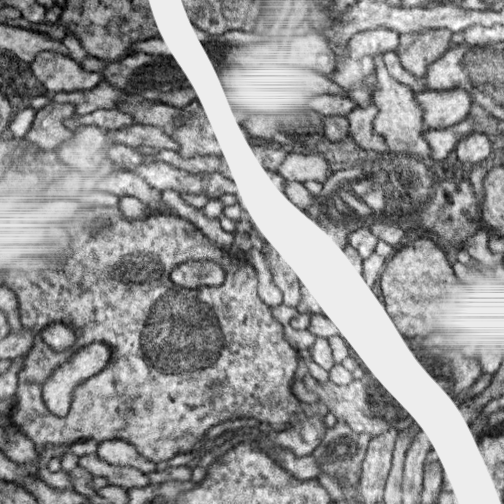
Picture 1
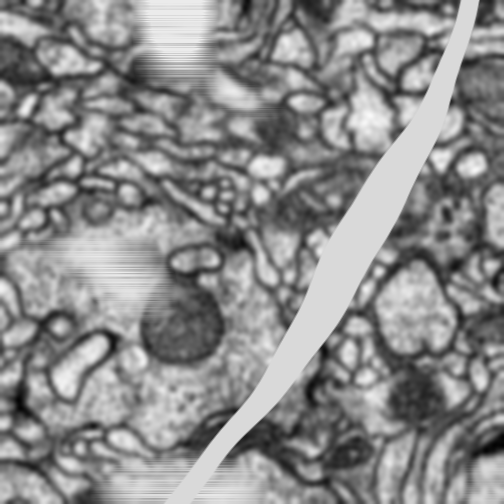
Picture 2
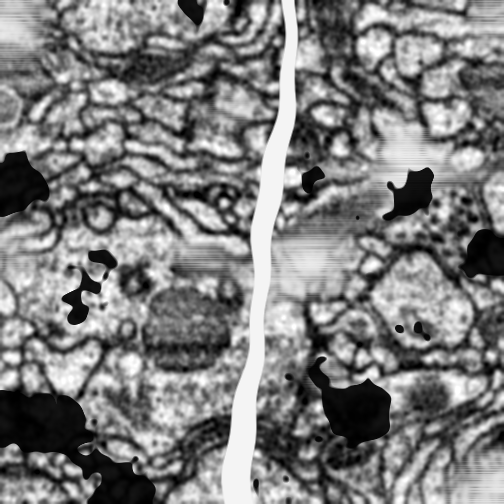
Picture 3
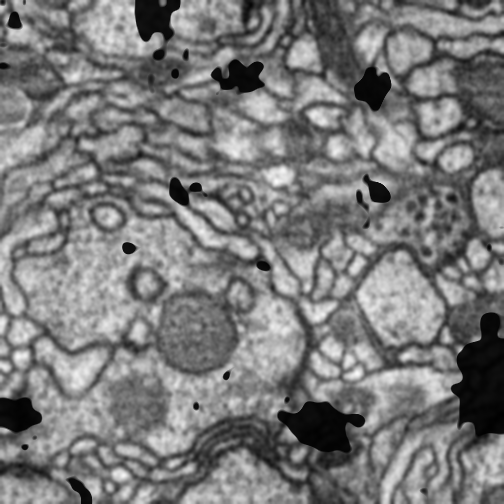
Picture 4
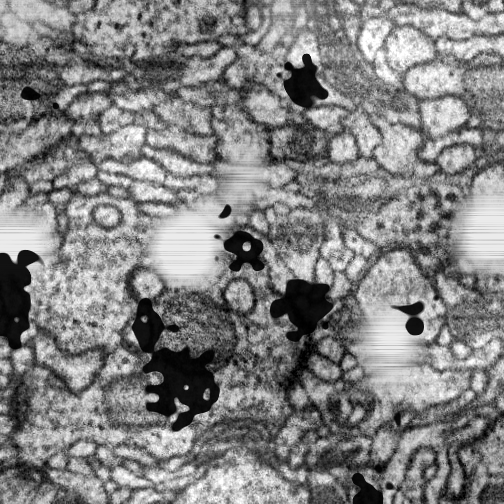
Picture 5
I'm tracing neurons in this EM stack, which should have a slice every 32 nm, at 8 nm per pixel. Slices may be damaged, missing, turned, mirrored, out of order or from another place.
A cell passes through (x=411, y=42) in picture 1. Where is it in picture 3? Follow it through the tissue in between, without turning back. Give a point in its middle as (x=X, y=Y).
(x=414, y=53)

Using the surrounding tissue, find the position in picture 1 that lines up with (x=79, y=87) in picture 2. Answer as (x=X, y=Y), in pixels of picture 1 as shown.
(x=76, y=102)

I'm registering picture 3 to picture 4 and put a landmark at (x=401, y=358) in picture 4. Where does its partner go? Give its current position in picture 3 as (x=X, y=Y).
(x=423, y=360)

